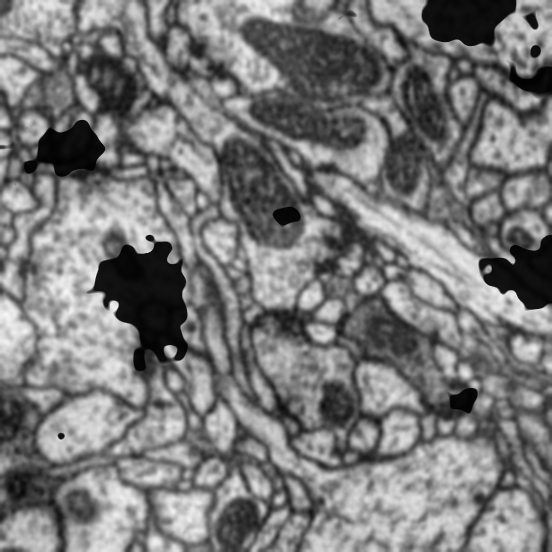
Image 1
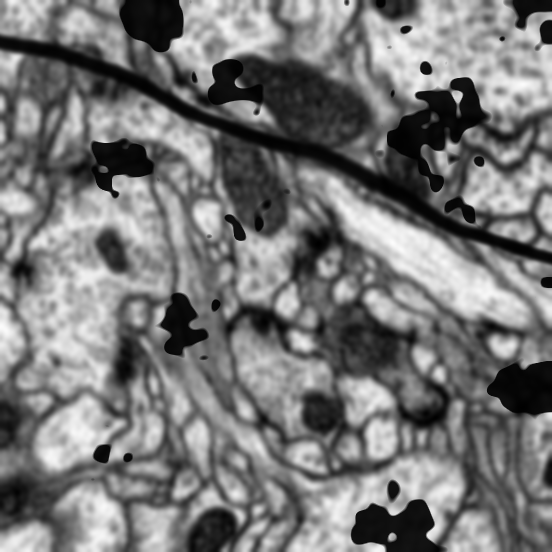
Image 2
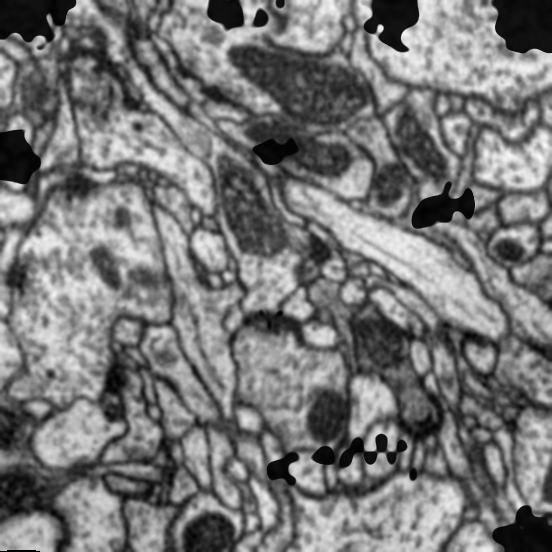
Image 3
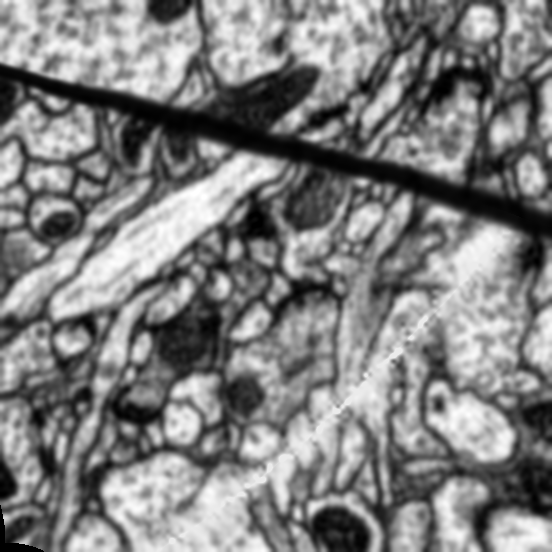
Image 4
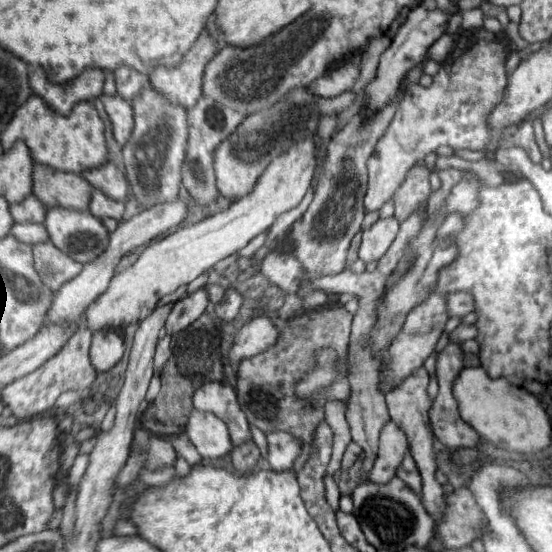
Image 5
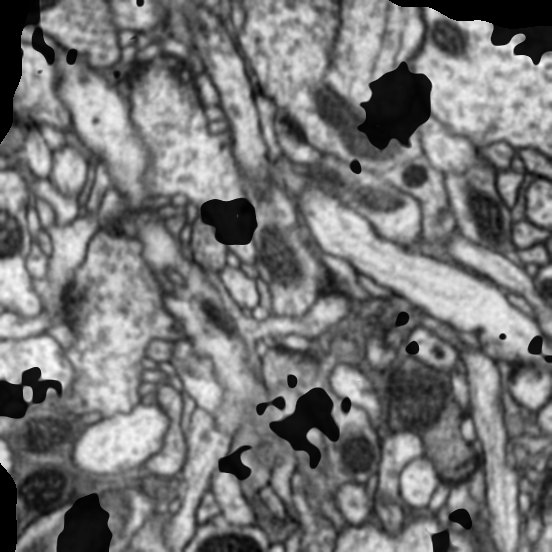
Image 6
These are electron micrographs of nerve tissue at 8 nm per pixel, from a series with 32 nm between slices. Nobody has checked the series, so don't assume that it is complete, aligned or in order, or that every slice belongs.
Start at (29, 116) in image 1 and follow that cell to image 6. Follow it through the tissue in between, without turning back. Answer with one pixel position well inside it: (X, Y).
(70, 172)

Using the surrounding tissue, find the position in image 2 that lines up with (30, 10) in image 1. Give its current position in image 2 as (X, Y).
(13, 19)

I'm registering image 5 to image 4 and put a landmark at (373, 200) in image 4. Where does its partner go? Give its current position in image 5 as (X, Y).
(386, 215)

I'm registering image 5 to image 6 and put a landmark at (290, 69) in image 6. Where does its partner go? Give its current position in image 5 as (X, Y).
(355, 4)

